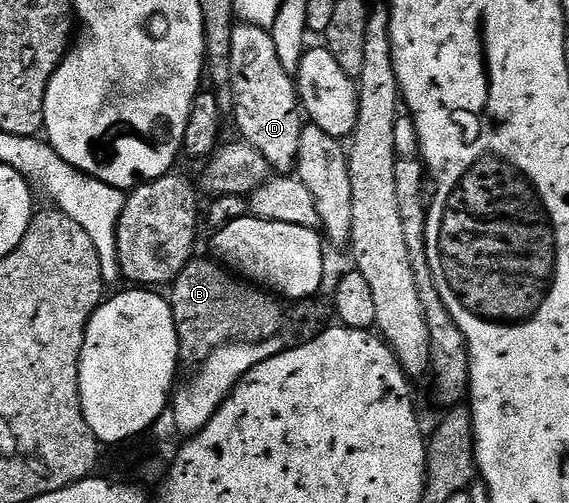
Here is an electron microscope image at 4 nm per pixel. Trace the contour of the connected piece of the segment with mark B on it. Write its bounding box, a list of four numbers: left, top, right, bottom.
[167,262,283,364]

